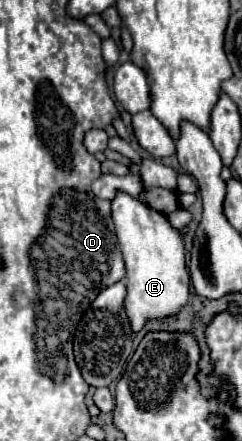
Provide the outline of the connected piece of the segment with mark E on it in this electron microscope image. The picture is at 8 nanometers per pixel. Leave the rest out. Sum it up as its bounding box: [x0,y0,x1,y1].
[111,192,189,330]

